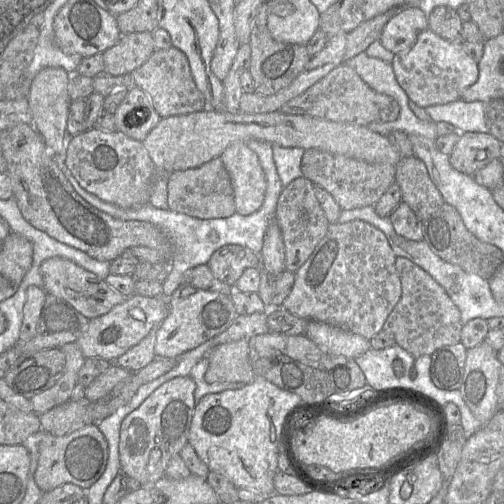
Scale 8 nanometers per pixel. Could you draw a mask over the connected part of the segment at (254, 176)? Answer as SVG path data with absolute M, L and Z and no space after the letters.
M247 142L230 144L220 155L234 190L235 211L247 216L263 204L266 193L265 173L256 153Z

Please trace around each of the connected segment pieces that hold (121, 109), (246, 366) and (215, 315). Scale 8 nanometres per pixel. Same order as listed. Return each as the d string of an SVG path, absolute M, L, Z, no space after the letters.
M132 86L113 114L117 132L143 141L162 119L153 107L149 96Z
M239 340L218 345L207 354L208 369L204 375L204 380L211 383L239 382L249 384L256 377L249 361L249 348L247 340Z
M180 284L168 298L168 314L157 330L155 357L177 358L224 332L237 316L230 296Z

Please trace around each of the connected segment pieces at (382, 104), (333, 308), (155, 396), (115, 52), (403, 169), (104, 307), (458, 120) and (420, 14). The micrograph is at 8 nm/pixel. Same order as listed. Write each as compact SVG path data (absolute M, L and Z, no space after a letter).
M340 64L303 94L283 104L279 111L287 115L308 115L328 121L368 126L372 122L396 120L400 107L392 97L373 90L353 68Z
M363 220L329 224L326 235L296 271L293 287L282 308L302 319L331 324L370 340L383 330L387 317L401 297L401 282L395 269L396 257L385 234Z
M175 377L158 387L143 403L121 422L119 432L120 473L137 480L141 486L154 486L163 476L169 460L188 443L188 434L195 409L195 382L189 377Z
M152 33L124 34L116 45L102 53L103 74L130 75L142 66L155 50Z
M414 156L402 158L395 168L394 181L400 187L402 202L409 205L420 221L445 203L421 160Z
M60 257L49 258L42 262L40 272L43 278L42 288L45 292L66 301L88 320L108 313L114 306L128 298L110 287L94 273L83 269L68 259Z
M461 99L447 104L428 106L425 112L433 122L447 122L460 133L488 133L485 103Z
M405 7L389 19L379 41L392 53L401 53L411 48L418 34L426 28L428 21L424 12L418 7Z

